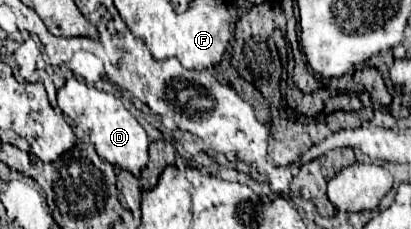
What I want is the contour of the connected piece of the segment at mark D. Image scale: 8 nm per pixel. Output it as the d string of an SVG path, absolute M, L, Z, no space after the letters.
M69 76L67 82L57 90L57 102L61 112L69 116L75 122L75 126L83 128L83 132L89 134L91 144L95 146L97 154L103 160L123 170L129 170L135 176L141 174L141 170L147 164L149 136L143 130L143 126L137 122L137 118L129 110L125 110L119 98L115 98L113 94L101 92L97 88L89 88L83 80Z

